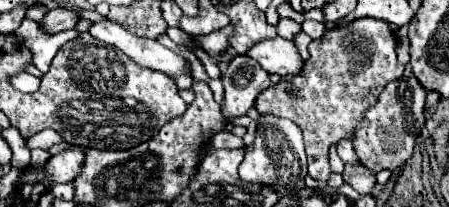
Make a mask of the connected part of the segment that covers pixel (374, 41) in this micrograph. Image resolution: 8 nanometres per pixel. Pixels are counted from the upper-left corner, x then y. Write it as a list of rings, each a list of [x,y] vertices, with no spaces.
[[[362,17],[340,23],[334,29],[326,29],[320,39],[314,39],[308,45],[310,59],[306,61],[306,75],[280,79],[278,85],[272,85],[258,95],[258,113],[286,117],[302,129],[308,155],[308,175],[312,179],[324,183],[330,177],[330,145],[344,137],[352,139],[352,127],[356,127],[356,121],[364,117],[364,111],[376,103],[386,83],[402,77],[404,65],[396,59],[396,45],[396,35],[386,21]]]

